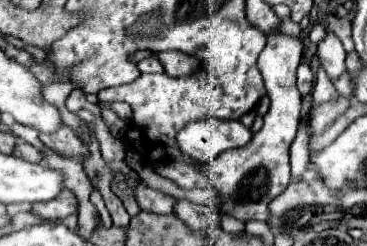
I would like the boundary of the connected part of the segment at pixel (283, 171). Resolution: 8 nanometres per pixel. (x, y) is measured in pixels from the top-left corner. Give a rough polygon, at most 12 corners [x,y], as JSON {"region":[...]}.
{"region":[[276,31],[258,57],[270,109],[240,149],[154,171],[214,187],[220,213],[268,221],[290,183],[302,41]]}

